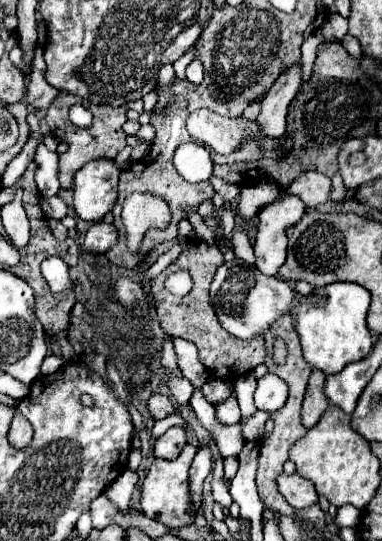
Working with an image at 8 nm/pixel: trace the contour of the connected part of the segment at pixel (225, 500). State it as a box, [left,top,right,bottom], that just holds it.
[210,457,232,510]

